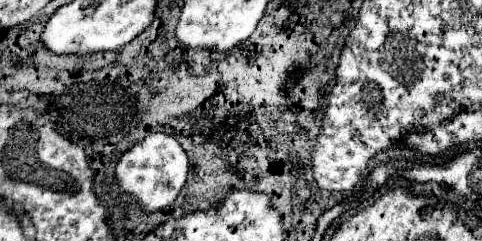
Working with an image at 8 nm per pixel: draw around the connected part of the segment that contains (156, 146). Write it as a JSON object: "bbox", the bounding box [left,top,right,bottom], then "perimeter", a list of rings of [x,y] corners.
{"bbox":[116,134,188,214],"perimeter":[[[148,134],[146,140],[136,142],[134,148],[124,152],[116,166],[116,180],[120,188],[126,194],[138,198],[140,208],[146,210],[148,214],[162,210],[176,200],[180,188],[186,182],[186,174],[188,174],[186,152],[178,144],[178,140],[168,134]]]}

